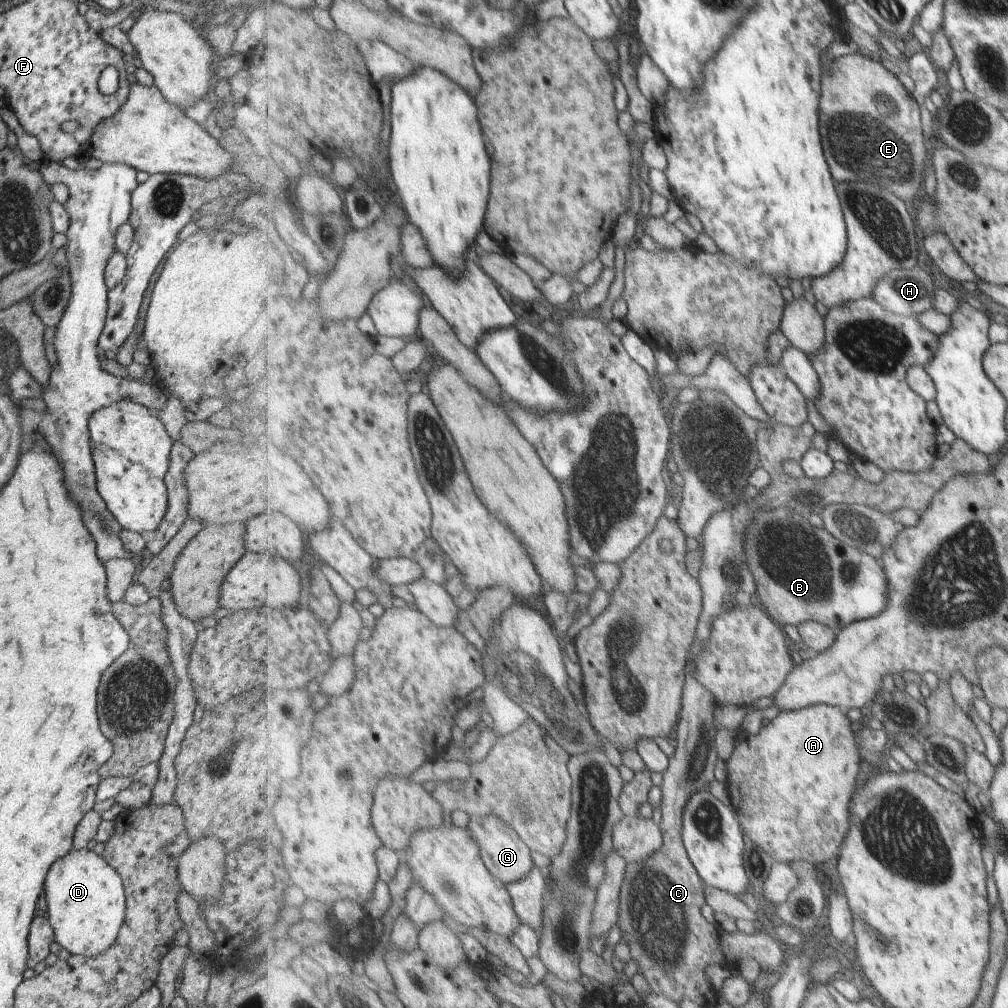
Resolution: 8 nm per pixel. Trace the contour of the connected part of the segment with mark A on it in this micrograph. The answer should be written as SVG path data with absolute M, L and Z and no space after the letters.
M823 703L798 711L780 712L771 722L764 721L758 734L748 733L741 740L737 740L739 744L737 744L733 756L725 762L726 784L732 807L741 817L744 835L751 837L751 840L754 840L763 850L770 852L781 863L791 864L793 861L809 861L820 868L823 862L831 862L834 857L837 858L841 852L843 841L850 834L850 806L857 790L857 778L859 778L859 772L861 772L861 762L863 762L857 738L855 730L853 730L853 722L849 720L846 711L841 707Z

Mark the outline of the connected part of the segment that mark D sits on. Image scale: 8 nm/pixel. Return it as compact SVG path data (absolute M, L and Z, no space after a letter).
M88 849L69 850L47 869L44 876L46 918L54 941L70 955L94 957L114 942L122 925L125 895L120 876L101 856Z

